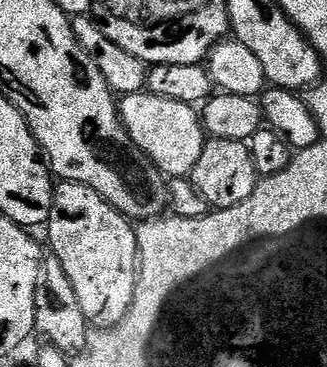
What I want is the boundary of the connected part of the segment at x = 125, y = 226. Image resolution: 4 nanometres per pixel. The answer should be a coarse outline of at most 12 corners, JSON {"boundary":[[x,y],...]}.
{"boundary":[[88,185],[54,188],[53,258],[89,326],[124,322],[135,224]]}

